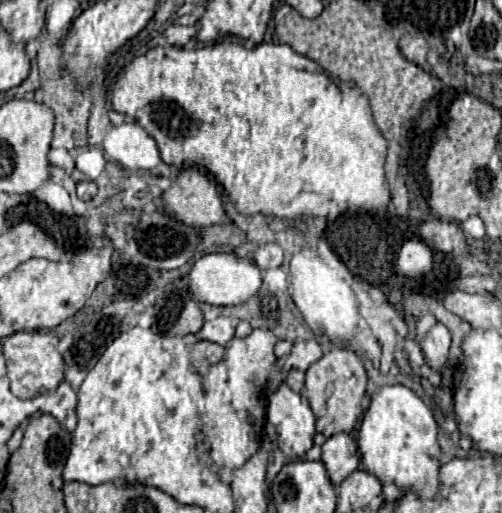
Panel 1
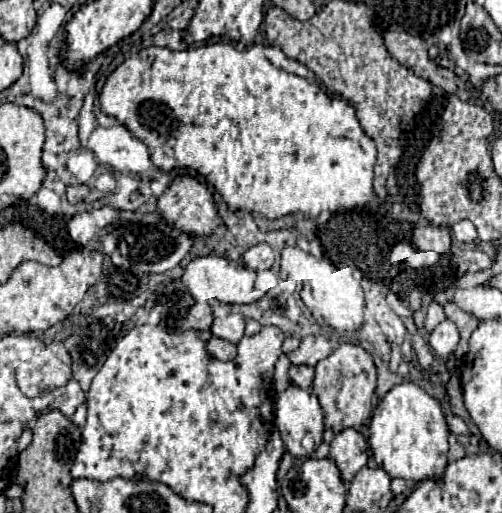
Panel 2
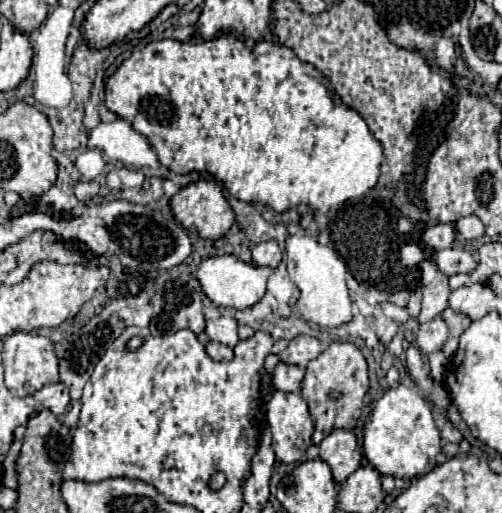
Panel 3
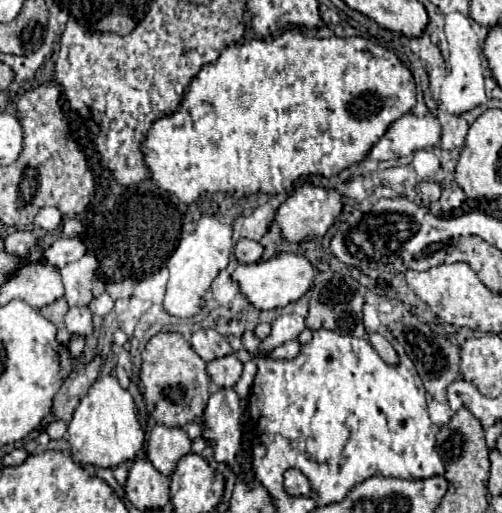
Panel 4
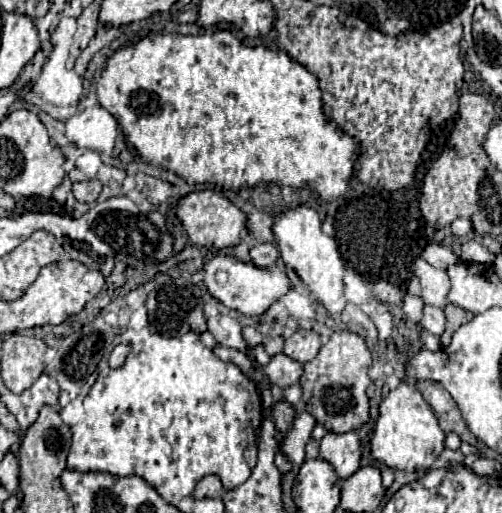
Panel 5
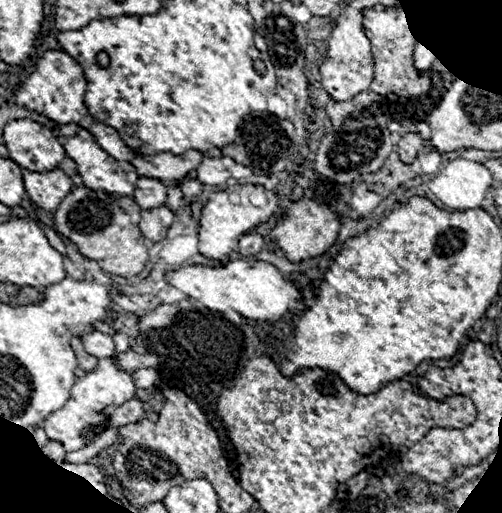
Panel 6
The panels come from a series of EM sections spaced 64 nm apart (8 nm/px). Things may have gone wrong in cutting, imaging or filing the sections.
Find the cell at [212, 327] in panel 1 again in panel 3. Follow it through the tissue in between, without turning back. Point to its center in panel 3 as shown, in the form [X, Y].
[224, 330]

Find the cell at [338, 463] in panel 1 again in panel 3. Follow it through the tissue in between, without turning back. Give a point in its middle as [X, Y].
[341, 450]

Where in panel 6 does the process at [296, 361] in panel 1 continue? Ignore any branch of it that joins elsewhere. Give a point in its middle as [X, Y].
[154, 224]

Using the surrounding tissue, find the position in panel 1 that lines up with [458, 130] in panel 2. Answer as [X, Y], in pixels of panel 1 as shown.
[467, 127]

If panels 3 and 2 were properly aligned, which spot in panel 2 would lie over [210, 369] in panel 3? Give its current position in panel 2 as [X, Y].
[219, 366]

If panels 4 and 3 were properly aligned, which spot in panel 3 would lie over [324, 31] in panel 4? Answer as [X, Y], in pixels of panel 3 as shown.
[194, 33]

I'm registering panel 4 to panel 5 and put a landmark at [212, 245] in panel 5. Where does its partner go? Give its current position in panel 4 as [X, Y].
[301, 243]

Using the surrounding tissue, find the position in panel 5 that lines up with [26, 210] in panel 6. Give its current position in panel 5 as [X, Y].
[372, 454]

